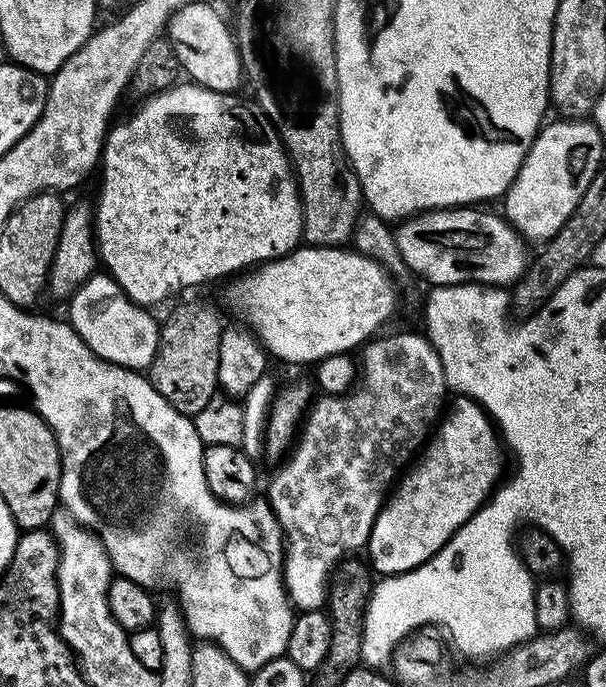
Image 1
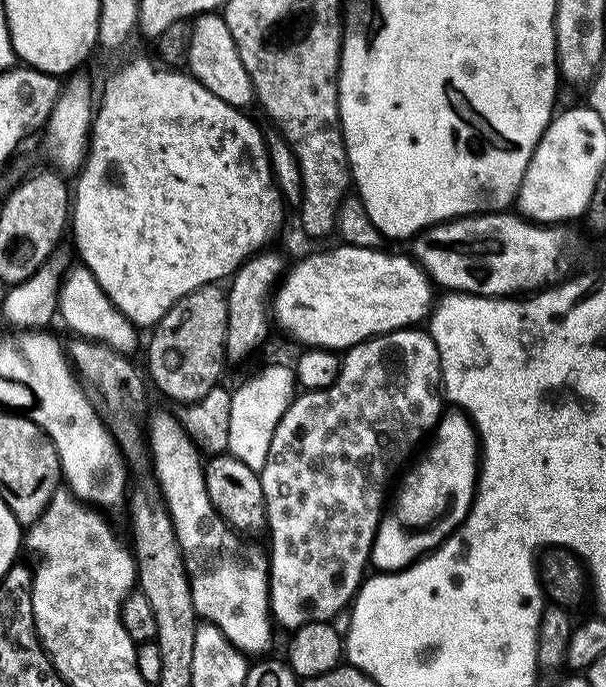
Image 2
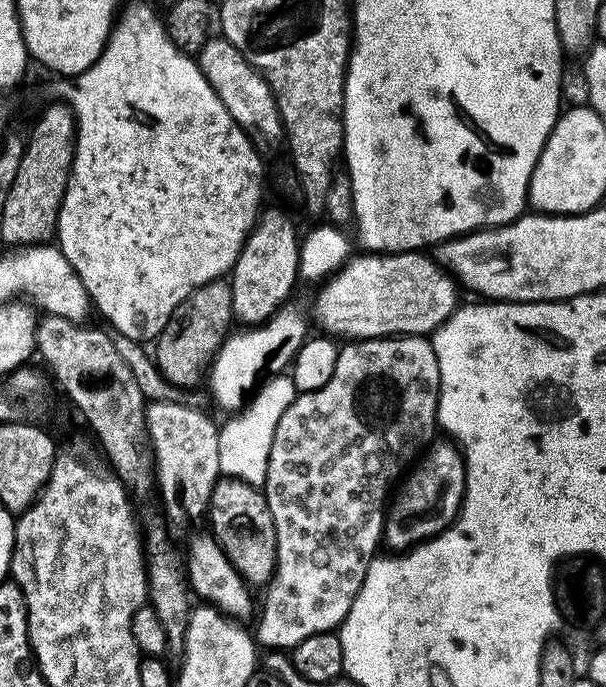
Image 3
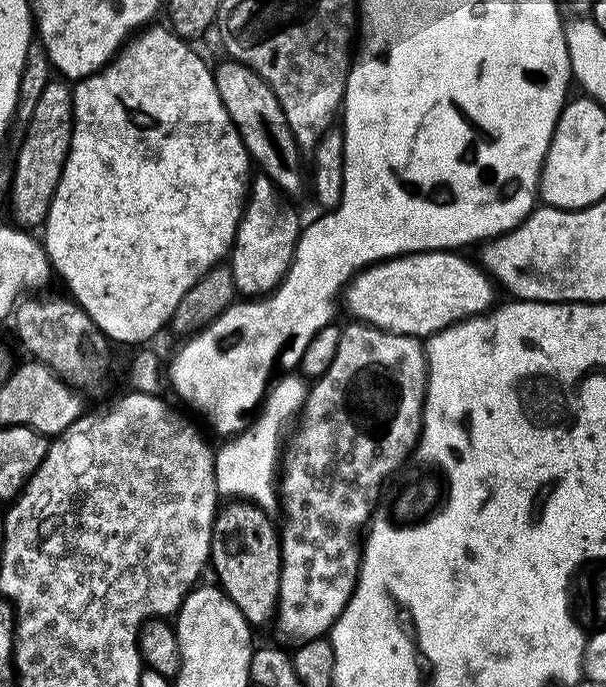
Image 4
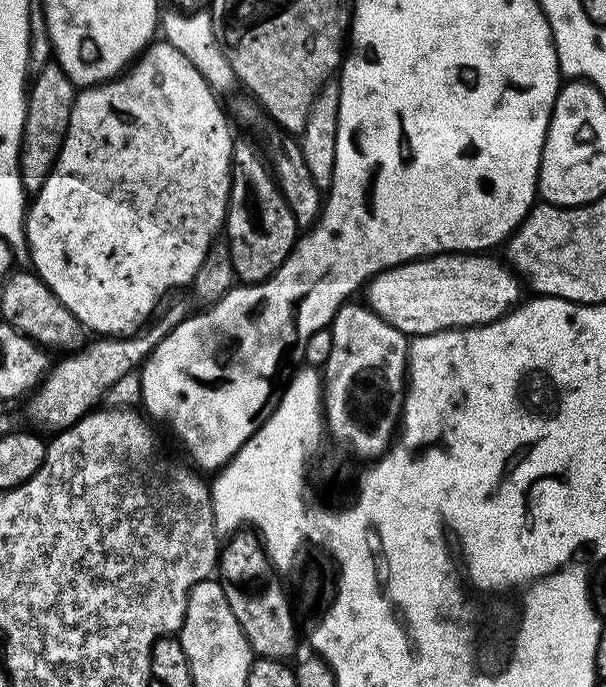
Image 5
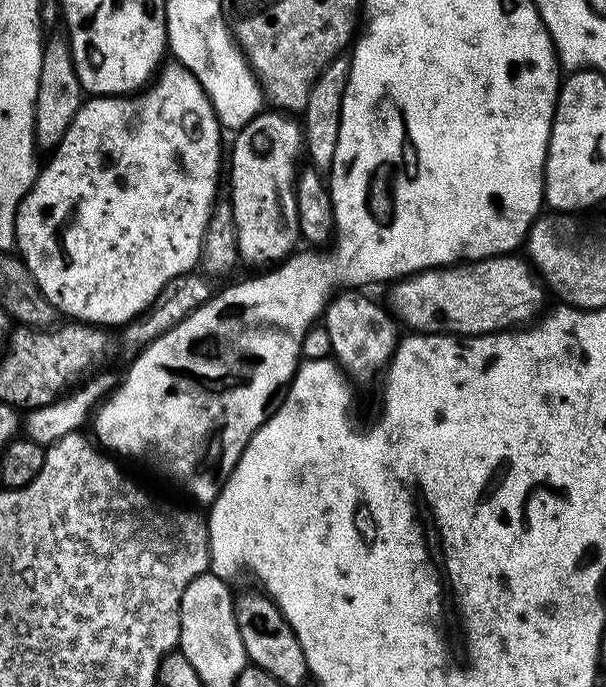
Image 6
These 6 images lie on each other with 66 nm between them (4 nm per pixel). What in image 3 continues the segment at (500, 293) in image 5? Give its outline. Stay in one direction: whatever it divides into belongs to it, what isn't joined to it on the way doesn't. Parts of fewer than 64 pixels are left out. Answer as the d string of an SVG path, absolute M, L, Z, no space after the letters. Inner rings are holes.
M417 250L415 252L393 252L391 254L360 254L360 255L364 255L364 256L353 255L351 259L341 264L340 267L337 268L336 271L333 272L331 276L327 277L327 279L325 279L323 283L319 285L319 288L321 287L320 293L317 294L316 301L314 301L312 304L312 316L313 317L311 316L311 319L314 321L314 324L315 324L314 319L316 319L316 324L318 327L320 327L317 329L319 329L321 333L327 334L333 338L341 338L340 336L344 336L343 339L345 341L369 340L370 338L378 338L379 336L424 336L425 334L431 334L435 332L436 329L439 328L441 324L445 324L445 322L450 318L450 314L456 311L458 307L458 299L456 300L456 288L458 289L457 281L453 279L453 277L449 275L449 273L445 272L444 269L441 268L440 265L436 263L435 259L433 259L431 255L425 254L423 251L420 251L420 250Z

